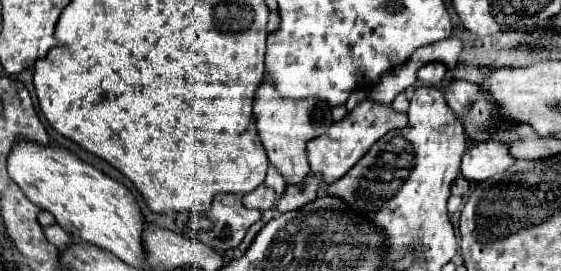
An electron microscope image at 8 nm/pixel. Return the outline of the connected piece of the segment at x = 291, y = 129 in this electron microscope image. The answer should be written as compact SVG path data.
M265 76L263 84L259 86L255 94L253 114L257 120L257 132L267 150L269 162L281 172L287 184L299 184L309 174L305 146L313 136L327 132L327 128L333 124L331 106L325 104L325 100L317 100L317 98L301 98L301 100L283 98L281 94L277 94L273 84L269 84L269 76Z

